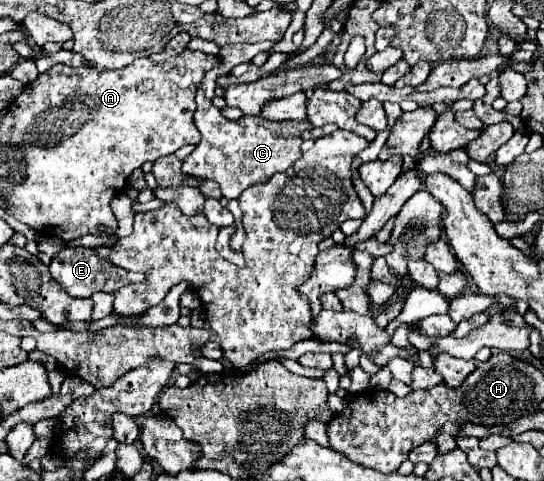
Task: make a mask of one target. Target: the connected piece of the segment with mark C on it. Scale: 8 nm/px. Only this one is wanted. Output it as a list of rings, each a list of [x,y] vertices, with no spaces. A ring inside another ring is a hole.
[[[258,42],[258,44],[226,44],[220,48],[220,58],[222,64],[218,68],[212,68],[206,72],[198,94],[196,94],[196,112],[194,112],[194,122],[202,134],[200,144],[196,150],[182,162],[182,172],[188,176],[196,178],[210,178],[216,180],[222,188],[222,196],[232,200],[238,198],[248,186],[268,182],[272,174],[284,172],[290,168],[300,156],[300,144],[302,144],[302,132],[312,128],[308,120],[304,122],[272,122],[272,120],[262,120],[262,116],[242,116],[240,120],[228,120],[222,116],[222,110],[212,106],[214,98],[214,88],[216,88],[216,78],[230,72],[236,64],[250,62],[258,52],[262,50],[272,50],[274,44],[270,42]]]

